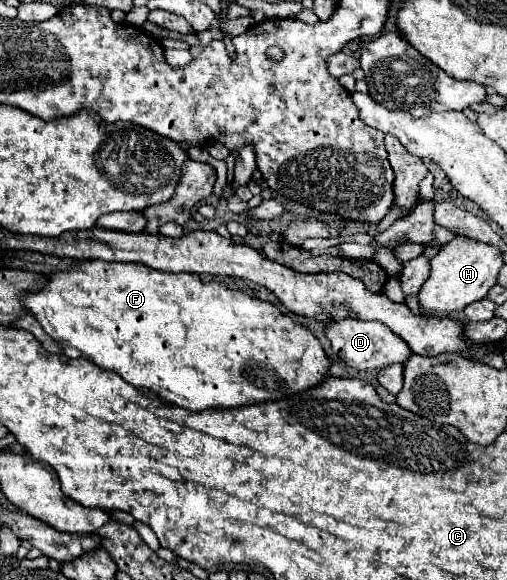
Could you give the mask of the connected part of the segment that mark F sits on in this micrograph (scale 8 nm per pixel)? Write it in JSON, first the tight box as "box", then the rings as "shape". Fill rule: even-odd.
{"box":[22,261,330,411],"shape":[[[84,261],[78,265],[68,267],[66,271],[54,271],[48,275],[46,285],[30,295],[24,295],[22,301],[26,303],[26,309],[38,319],[42,329],[60,345],[70,345],[80,349],[90,361],[94,361],[102,369],[116,371],[124,381],[128,381],[134,387],[144,387],[154,391],[160,399],[168,403],[176,403],[178,407],[184,407],[188,411],[204,411],[204,409],[232,409],[232,407],[242,407],[248,403],[266,403],[266,401],[276,401],[292,393],[300,393],[304,389],[314,387],[328,375],[330,359],[320,347],[320,341],[302,325],[298,325],[292,317],[280,313],[272,303],[260,301],[254,297],[248,297],[240,291],[228,289],[224,283],[202,283],[198,275],[188,275],[188,273],[168,273],[168,271],[156,271],[150,267],[144,267],[140,263],[108,263],[108,261]]]}

